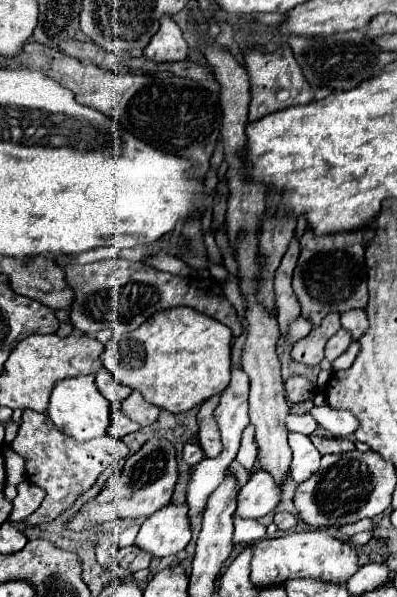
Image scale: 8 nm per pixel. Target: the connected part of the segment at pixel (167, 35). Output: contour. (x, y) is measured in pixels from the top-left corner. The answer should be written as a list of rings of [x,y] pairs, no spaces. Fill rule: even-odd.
[[[163,16],[159,32],[147,44],[147,48],[143,50],[143,56],[147,60],[153,60],[155,64],[161,64],[161,62],[185,60],[187,52],[189,52],[189,48],[187,48],[187,42],[185,42],[179,26],[173,22],[173,18]]]

